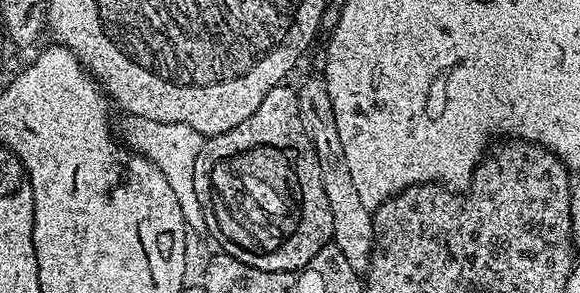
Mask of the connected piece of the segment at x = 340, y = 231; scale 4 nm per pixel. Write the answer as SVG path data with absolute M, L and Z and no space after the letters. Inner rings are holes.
M321 76L308 78L303 85L297 86L297 91L300 123L304 123L308 139L312 139L312 147L320 163L320 180L324 183L324 195L328 195L328 207L332 211L333 243L359 275L365 274L374 246L374 218L372 211L364 207L364 202L360 200L360 194L356 192L352 175L348 171L348 163L344 163L344 146L340 143L340 131L336 131L332 95L328 95L328 87Z

